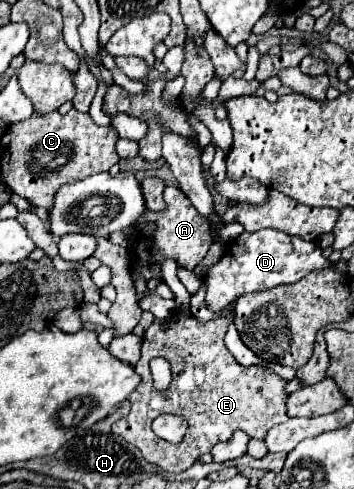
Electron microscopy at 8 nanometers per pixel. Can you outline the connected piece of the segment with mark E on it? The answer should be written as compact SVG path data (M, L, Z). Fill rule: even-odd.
M177 311L165 321L165 331L161 331L161 321L157 319L147 329L141 345L141 359L135 365L135 373L141 377L137 387L141 397L131 405L129 415L115 421L111 427L115 435L121 435L127 443L133 443L145 455L145 461L159 465L169 473L181 473L189 469L199 455L209 453L209 449L217 443L231 439L237 429L245 431L249 437L265 439L265 431L269 431L269 427L289 419L285 415L285 381L263 367L239 365L227 351L223 337L231 321L233 319L227 317L215 317L201 323L195 317L185 317ZM153 357L167 359L173 373L169 387L161 395L153 387L149 373L149 361ZM161 413L179 413L189 421L187 435L181 443L173 445L153 435L151 421Z

